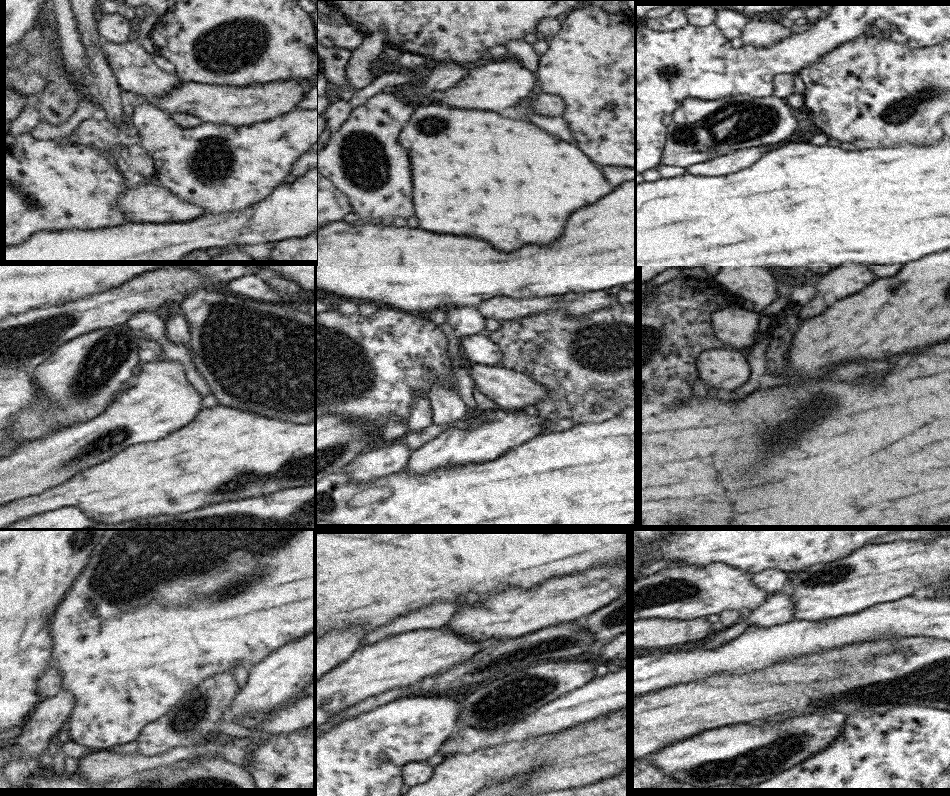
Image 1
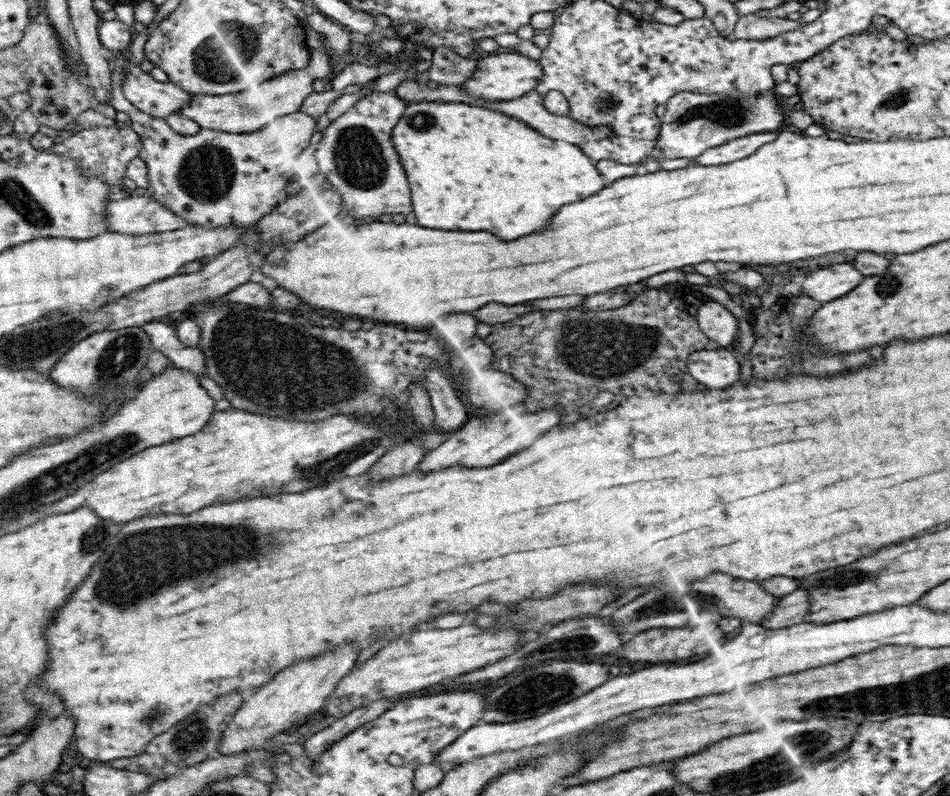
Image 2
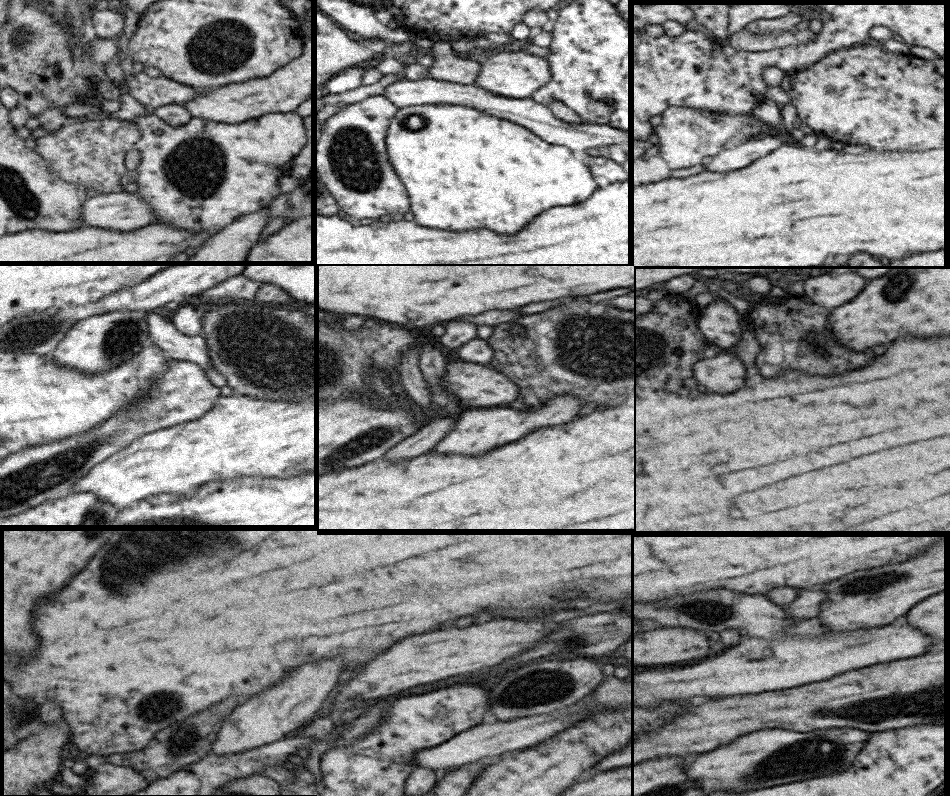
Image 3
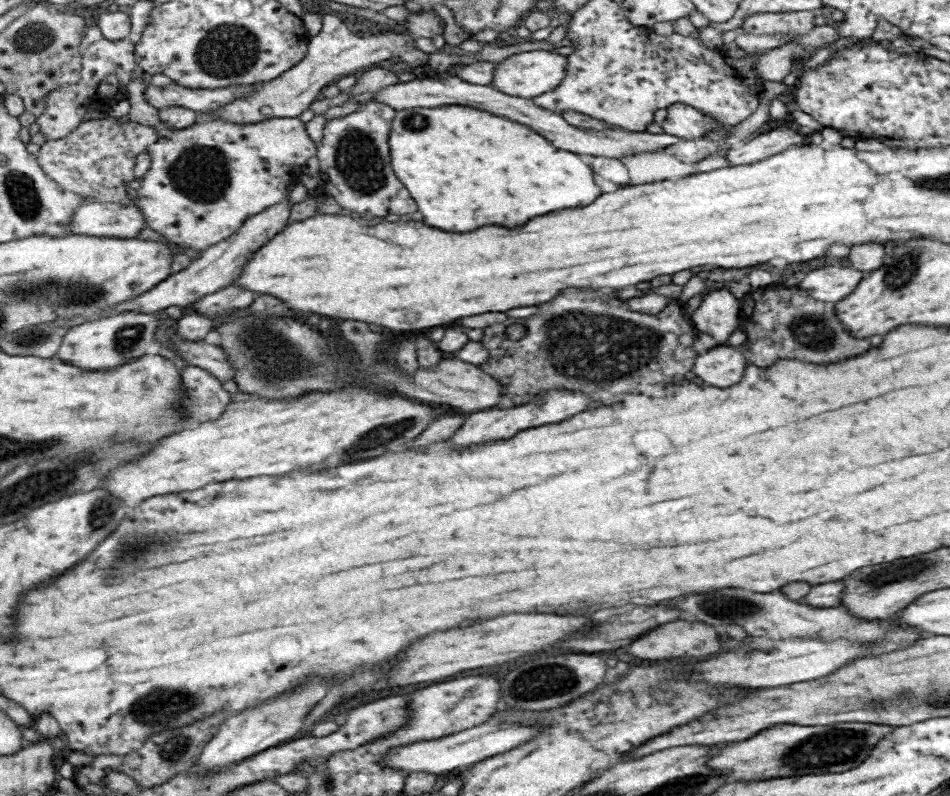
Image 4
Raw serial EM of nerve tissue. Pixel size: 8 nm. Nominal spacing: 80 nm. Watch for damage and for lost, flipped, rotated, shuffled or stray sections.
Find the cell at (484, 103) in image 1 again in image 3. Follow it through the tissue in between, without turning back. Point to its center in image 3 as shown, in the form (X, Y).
(519, 74)

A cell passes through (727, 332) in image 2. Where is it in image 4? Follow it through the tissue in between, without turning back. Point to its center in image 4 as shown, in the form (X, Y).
(717, 315)

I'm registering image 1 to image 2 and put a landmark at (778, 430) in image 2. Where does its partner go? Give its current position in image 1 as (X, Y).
(789, 427)

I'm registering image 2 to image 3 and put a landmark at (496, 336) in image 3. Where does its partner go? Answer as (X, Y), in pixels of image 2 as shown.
(491, 335)

